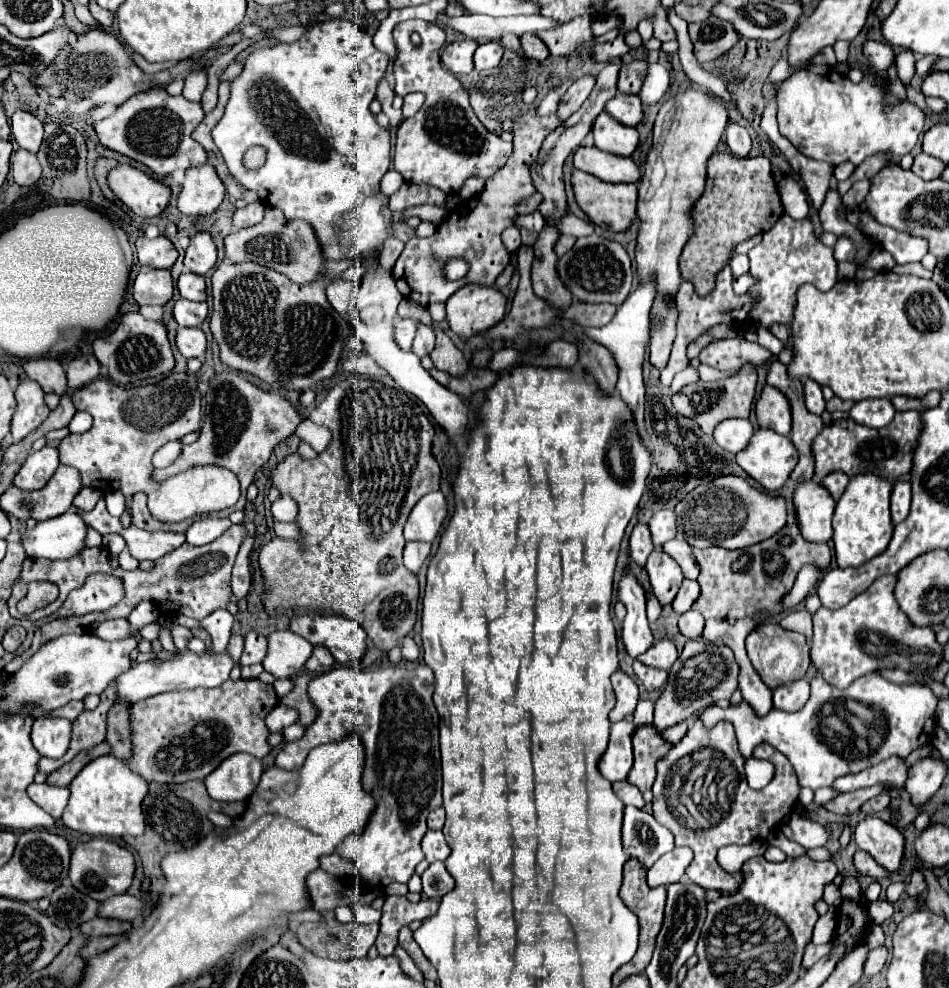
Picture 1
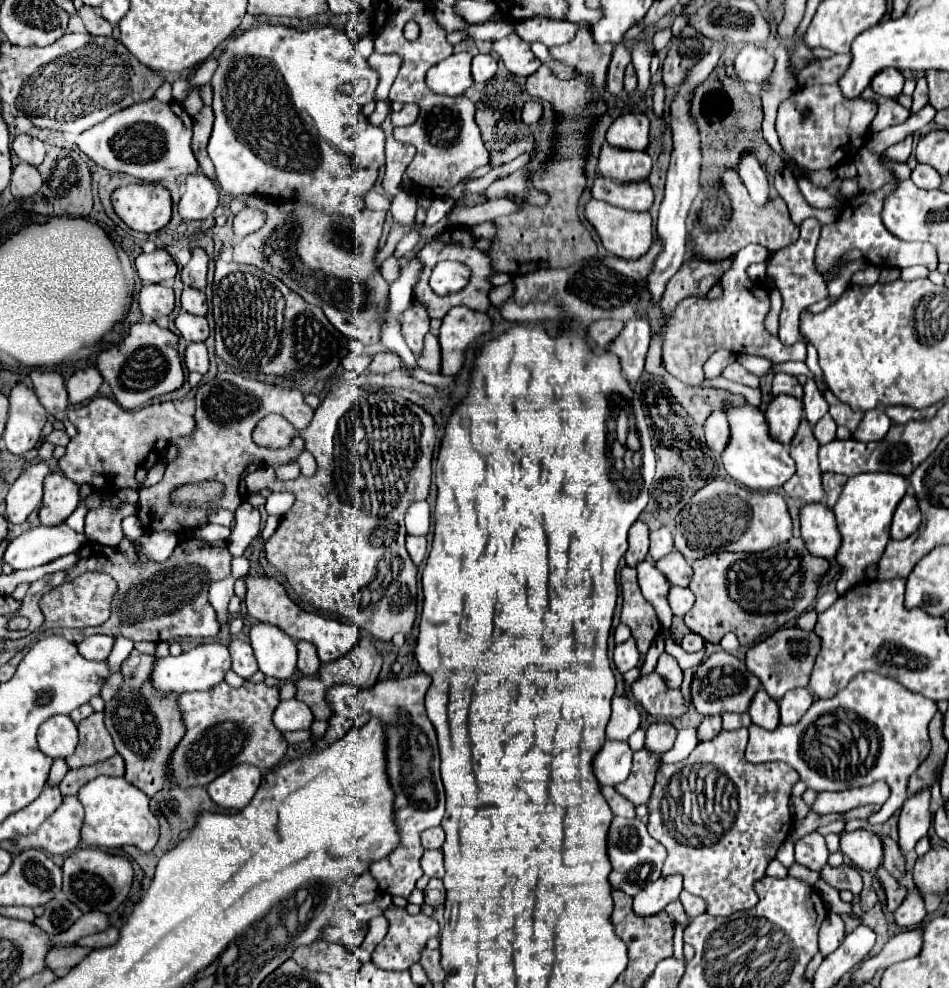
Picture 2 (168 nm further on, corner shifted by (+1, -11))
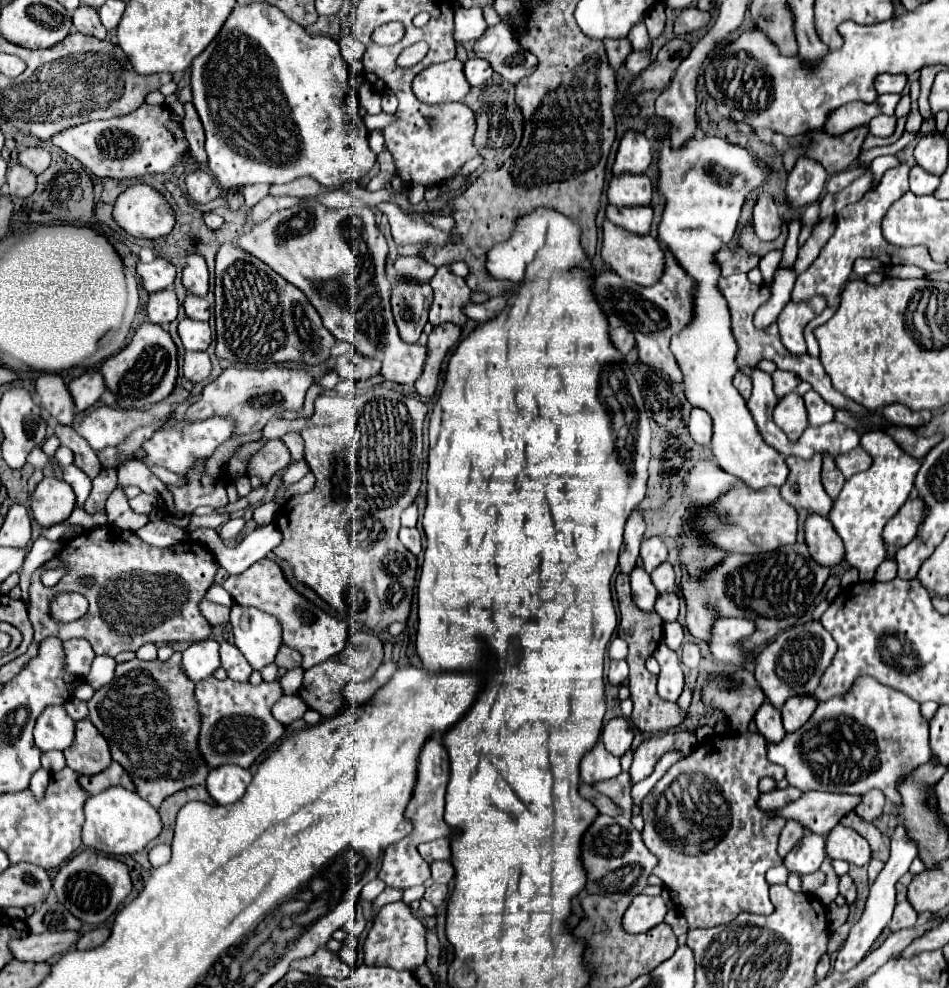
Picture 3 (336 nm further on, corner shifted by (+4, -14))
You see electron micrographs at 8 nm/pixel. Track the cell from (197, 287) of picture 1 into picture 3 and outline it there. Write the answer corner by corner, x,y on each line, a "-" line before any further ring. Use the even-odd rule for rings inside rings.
187,294
187,298
185,298
185,312
187,312
189,318
193,318
193,320
205,320
205,322
211,316
207,300
205,298
197,298
193,294

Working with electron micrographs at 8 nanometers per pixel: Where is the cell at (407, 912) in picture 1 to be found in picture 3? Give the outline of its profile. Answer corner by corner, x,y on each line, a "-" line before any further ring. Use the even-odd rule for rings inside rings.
391,902
383,906
369,930
365,944
365,964
369,966
391,966
395,970
411,970
415,966
425,964
427,948
425,948
425,926
417,920
405,902

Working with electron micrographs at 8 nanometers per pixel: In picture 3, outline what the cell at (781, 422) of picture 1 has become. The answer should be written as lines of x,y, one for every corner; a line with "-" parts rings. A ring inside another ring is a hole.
791,392
783,398
779,398
779,402
773,410
773,422
787,434
787,438
791,442
797,442
799,436
809,426
803,398
797,392

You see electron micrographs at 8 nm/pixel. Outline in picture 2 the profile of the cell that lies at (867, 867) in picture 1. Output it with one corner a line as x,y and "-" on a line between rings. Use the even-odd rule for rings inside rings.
826,865
820,875
836,889
850,889
854,895
862,891
862,877
860,877
858,869
854,869
850,865
840,865
840,867

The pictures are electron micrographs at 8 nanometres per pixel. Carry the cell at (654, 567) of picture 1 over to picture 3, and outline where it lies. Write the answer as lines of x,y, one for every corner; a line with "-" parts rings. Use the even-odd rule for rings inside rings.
633,568
631,572
631,590
633,590
633,602
645,610
653,612
653,604
657,600
657,588
651,582
651,576
641,568

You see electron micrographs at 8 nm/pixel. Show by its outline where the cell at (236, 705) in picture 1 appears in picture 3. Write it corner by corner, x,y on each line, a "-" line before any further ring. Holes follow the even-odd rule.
207,678
197,682
195,698
199,702
201,712
201,734
199,734
199,750
209,762
209,768
217,768
223,764
237,764
241,768
249,768
257,756
261,756
269,746
273,746
283,736
283,724
277,722
271,714
271,706
283,696
279,680
261,682
253,686
249,682
235,680
217,680

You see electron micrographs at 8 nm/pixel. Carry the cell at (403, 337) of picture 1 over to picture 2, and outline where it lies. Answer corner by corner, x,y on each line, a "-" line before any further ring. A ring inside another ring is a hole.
392,351
376,353
372,357
372,363
370,363
370,371
374,371
374,373
390,373
398,367
402,367
402,357
398,353
392,353

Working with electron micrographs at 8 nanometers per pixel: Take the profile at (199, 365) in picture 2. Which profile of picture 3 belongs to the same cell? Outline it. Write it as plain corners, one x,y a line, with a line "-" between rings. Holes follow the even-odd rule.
185,352
183,376
191,382
201,382
211,374
211,360
207,352

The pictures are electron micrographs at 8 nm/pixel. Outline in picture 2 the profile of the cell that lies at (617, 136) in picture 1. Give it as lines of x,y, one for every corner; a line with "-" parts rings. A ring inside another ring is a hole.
604,141
598,155
598,169
604,177
640,181
648,177
652,159
648,151
620,151
620,147
608,147
608,141

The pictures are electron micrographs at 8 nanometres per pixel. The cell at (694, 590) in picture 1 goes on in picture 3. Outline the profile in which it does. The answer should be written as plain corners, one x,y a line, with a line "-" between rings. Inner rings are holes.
675,592
669,594
659,594
657,602
655,602
655,612
665,620
665,622
673,622
679,616
679,598

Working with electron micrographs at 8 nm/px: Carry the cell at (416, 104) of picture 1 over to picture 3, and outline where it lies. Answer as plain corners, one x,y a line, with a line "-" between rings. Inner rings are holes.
381,112
381,114
377,114
377,116
371,116
371,114
365,114
365,116
363,116
365,128
367,128
369,132
379,130
379,128
385,128
387,124
391,124
391,120
393,120
393,116
387,114
387,112

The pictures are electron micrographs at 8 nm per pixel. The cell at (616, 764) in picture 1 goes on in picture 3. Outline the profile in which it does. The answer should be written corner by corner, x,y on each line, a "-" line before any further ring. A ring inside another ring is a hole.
597,742
581,760
581,782
595,784
607,778
615,778
621,772
619,758
609,754
601,742

